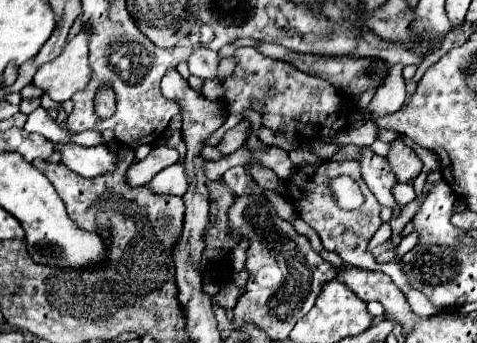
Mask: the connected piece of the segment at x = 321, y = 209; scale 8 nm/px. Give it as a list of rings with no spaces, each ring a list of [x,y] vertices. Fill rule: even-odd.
[[[319,161],[315,165],[305,165],[303,163],[303,165],[293,169],[293,175],[291,175],[289,183],[287,183],[287,197],[289,199],[297,199],[295,207],[299,211],[299,217],[309,227],[313,227],[317,231],[317,235],[321,237],[321,243],[323,243],[323,247],[327,251],[335,251],[351,267],[361,267],[361,269],[371,269],[371,271],[377,269],[377,271],[387,273],[391,277],[391,281],[403,291],[403,295],[407,297],[407,301],[411,305],[411,311],[415,315],[429,317],[429,315],[435,315],[435,313],[441,311],[441,309],[433,307],[431,301],[421,291],[417,291],[417,289],[413,289],[409,285],[409,281],[403,275],[399,263],[397,263],[397,271],[395,271],[395,263],[377,263],[373,255],[367,255],[367,245],[369,245],[371,237],[375,235],[375,231],[381,227],[381,217],[379,217],[381,205],[377,203],[377,199],[371,195],[369,187],[365,185],[365,181],[361,177],[359,161],[341,161],[341,163],[337,163],[337,161]],[[339,175],[349,175],[349,177],[353,177],[359,183],[359,187],[361,187],[361,191],[365,195],[365,203],[359,209],[345,211],[345,209],[341,209],[335,203],[335,199],[331,195],[331,189],[329,189],[329,183],[331,183],[331,179],[335,179]]]

